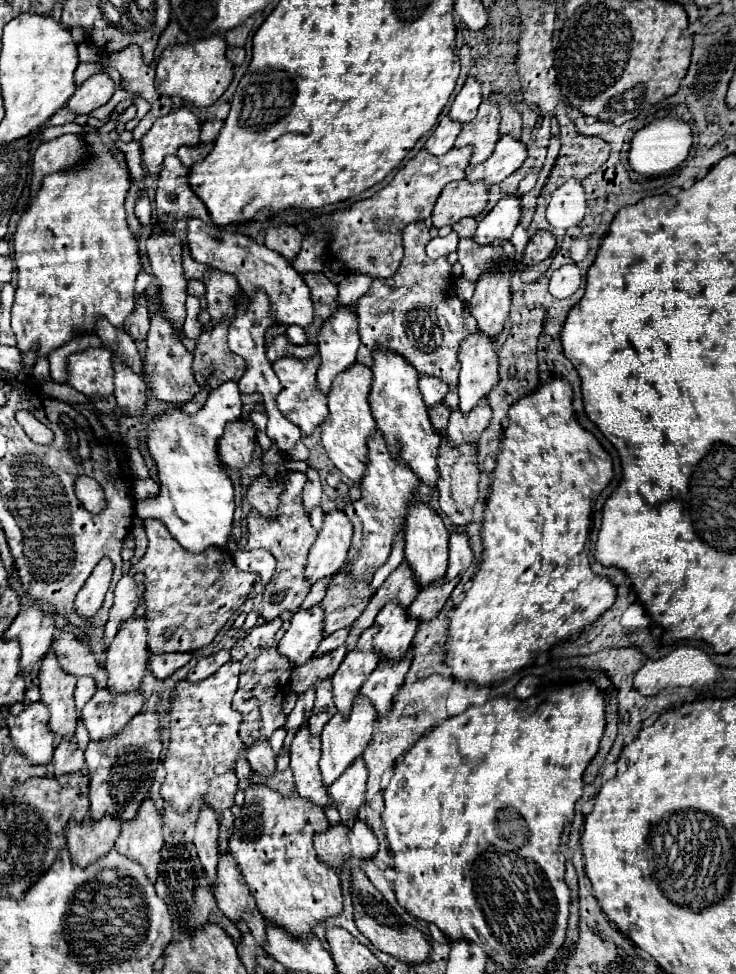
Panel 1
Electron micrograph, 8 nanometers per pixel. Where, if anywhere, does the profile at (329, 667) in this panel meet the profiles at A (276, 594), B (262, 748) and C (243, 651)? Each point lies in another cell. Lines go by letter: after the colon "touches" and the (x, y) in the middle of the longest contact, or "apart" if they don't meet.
A: apart
B: apart
C: touches (290, 677)

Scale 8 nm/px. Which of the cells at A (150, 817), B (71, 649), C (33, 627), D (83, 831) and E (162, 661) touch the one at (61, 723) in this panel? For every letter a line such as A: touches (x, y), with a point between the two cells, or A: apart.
A: apart
B: touches (61, 665)
C: touches (43, 656)
D: apart
E: apart

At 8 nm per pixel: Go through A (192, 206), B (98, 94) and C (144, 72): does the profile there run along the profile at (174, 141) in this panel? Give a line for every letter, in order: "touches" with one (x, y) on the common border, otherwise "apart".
A: touches (163, 162)
B: apart
C: touches (155, 121)

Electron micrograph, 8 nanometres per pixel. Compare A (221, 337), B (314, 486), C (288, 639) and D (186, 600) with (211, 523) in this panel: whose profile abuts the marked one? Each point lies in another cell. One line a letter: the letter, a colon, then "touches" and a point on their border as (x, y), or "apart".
A: touches (231, 380)
B: apart
C: apart
D: touches (179, 542)

